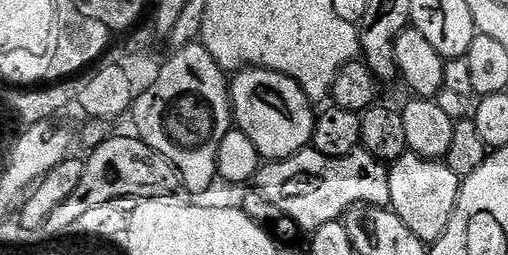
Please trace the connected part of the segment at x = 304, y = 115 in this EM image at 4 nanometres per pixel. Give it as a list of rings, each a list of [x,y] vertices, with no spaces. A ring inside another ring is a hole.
[[[244,68],[233,73],[228,87],[233,123],[248,134],[263,161],[286,160],[313,141],[316,108],[292,78],[267,68]]]

